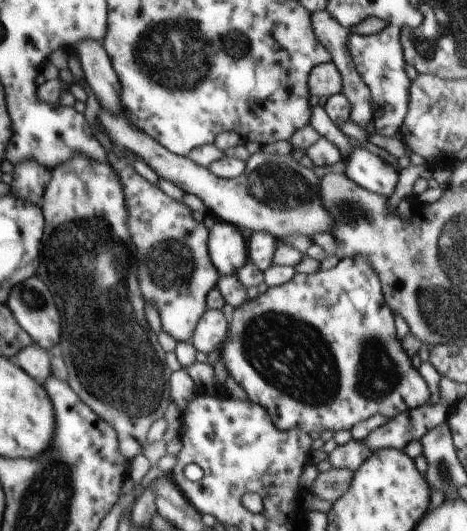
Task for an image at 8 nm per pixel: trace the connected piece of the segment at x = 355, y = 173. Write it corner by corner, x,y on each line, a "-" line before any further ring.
355,146
345,162
345,175
361,188
389,198
395,192
398,171
362,146

